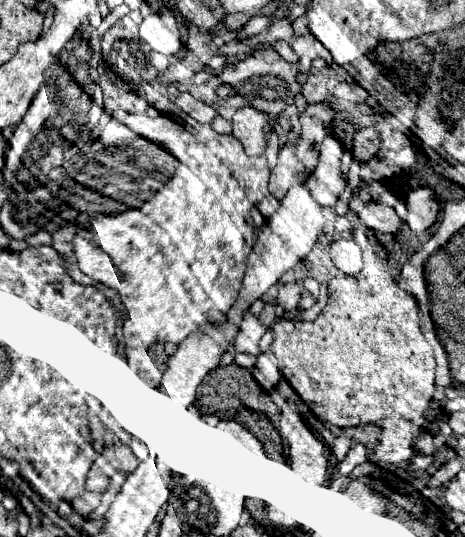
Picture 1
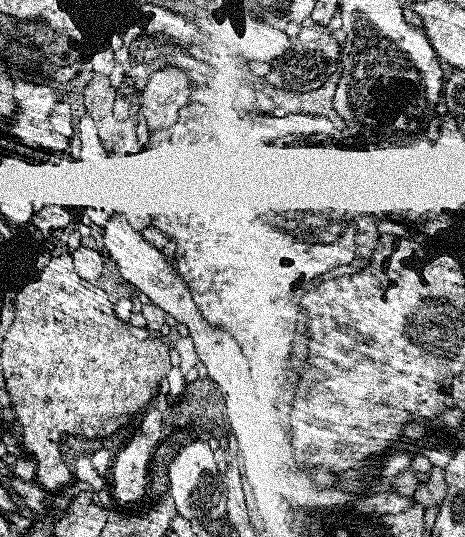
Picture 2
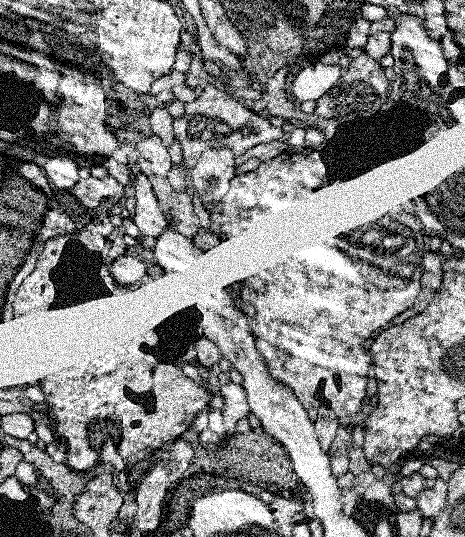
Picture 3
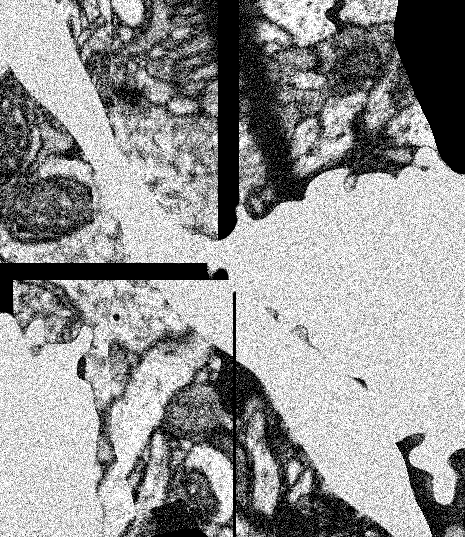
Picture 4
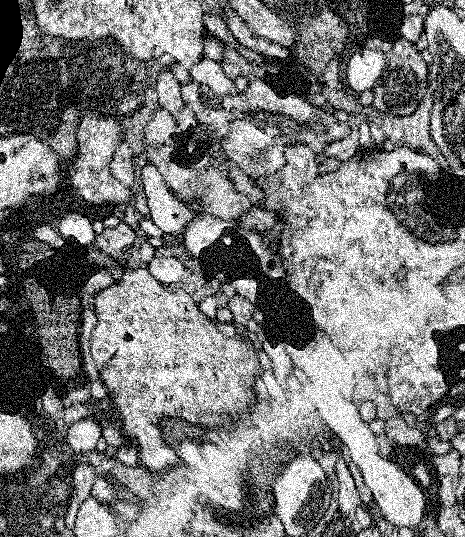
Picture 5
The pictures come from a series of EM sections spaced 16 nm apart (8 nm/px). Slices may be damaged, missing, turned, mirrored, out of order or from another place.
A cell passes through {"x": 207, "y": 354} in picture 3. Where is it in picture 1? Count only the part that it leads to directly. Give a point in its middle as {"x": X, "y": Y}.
{"x": 290, "y": 297}

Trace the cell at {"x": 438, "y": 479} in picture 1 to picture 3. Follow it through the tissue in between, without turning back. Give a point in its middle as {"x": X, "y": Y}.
{"x": 24, "y": 472}

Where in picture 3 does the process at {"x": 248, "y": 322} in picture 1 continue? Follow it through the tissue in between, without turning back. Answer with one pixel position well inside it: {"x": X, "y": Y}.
{"x": 236, "y": 402}

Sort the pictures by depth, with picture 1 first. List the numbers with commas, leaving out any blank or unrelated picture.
1, 4, 2, 5, 3

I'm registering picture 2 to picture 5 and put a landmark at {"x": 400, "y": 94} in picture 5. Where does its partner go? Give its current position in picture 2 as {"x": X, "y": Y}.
{"x": 304, "y": 73}

